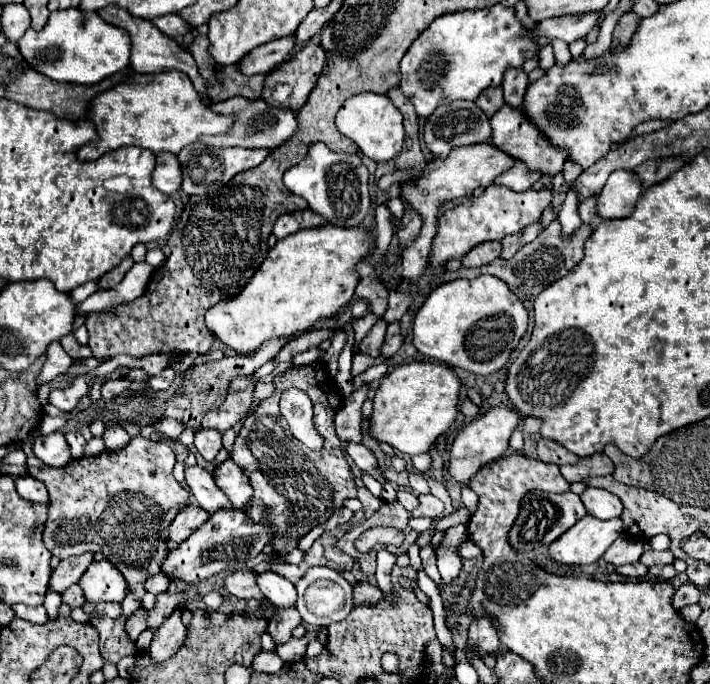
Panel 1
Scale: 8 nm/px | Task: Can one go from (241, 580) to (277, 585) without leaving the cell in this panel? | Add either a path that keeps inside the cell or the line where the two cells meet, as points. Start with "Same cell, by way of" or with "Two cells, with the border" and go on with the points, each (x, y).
Two cells, with the border (257, 574), (257, 584), (259, 585), (260, 591), (264, 594), (264, 597), (266, 597), (267, 603)

